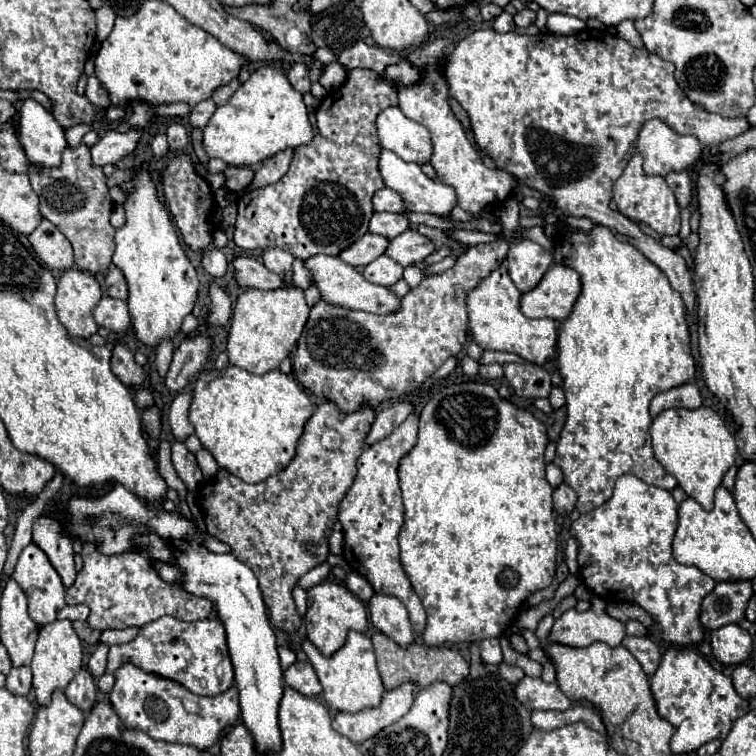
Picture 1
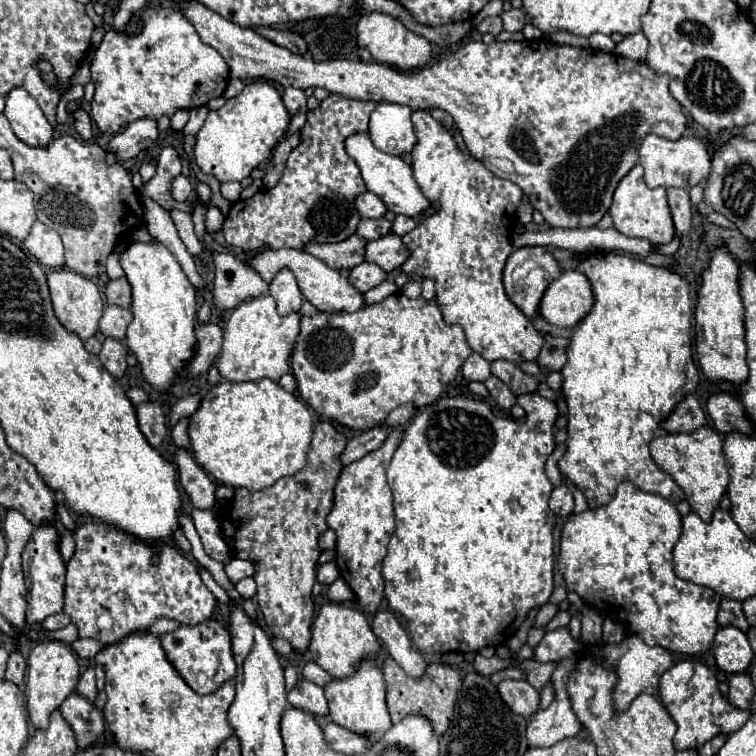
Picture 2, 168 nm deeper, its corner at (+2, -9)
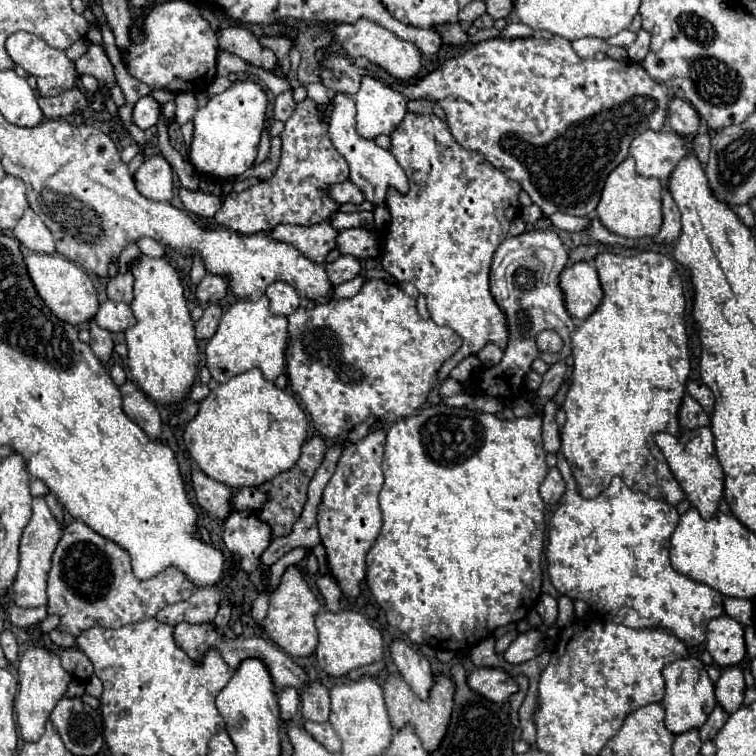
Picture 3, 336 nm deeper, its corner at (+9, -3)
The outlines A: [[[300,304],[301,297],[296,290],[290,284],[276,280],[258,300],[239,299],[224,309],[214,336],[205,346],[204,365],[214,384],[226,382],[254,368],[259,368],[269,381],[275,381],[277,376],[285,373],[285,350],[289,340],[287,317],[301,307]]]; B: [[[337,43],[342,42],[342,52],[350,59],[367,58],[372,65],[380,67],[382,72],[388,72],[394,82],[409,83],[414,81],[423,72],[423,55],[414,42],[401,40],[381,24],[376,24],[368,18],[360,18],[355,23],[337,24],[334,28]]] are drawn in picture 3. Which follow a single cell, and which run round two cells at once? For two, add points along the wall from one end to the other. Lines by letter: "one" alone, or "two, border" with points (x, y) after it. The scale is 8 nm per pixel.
A: two, border (266, 295), (269, 301), (269, 309), (273, 313), (286, 317)
B: one

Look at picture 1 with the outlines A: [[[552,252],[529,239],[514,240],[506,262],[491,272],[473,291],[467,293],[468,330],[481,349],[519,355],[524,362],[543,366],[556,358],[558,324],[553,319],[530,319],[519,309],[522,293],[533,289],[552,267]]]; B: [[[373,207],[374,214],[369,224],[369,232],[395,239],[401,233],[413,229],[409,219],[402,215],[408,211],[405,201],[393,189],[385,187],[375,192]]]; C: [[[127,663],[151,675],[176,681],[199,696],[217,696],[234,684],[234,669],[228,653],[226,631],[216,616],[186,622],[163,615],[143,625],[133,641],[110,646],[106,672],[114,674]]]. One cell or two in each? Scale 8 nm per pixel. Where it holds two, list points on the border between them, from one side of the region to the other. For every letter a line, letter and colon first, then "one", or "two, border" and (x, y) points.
A: two, border (505, 263), (508, 277), (521, 293)
B: two, border (374, 212), (388, 211), (401, 214)
C: one

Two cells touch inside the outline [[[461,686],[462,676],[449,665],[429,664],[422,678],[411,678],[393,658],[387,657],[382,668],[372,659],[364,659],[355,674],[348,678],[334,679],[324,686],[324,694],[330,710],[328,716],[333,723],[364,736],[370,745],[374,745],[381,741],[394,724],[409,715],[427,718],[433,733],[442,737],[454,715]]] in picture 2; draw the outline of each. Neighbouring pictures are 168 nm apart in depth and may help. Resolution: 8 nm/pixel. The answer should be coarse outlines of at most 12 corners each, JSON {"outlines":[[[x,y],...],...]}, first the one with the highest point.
{"outlines":[[[390,657],[381,669],[392,723],[409,715],[449,728],[462,676],[443,663],[411,678]],[[364,659],[324,694],[333,723],[380,742],[394,725],[383,671]]]}

